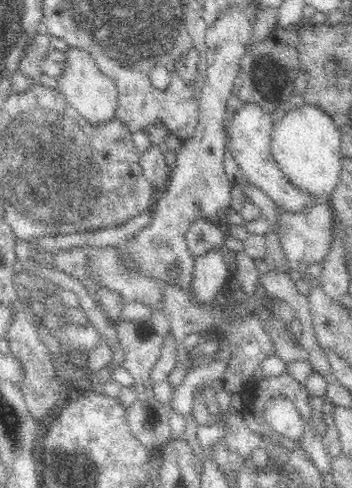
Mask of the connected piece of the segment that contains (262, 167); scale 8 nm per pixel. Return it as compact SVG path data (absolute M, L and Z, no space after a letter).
M256 103L240 105L240 108L237 108L228 119L226 149L234 157L241 175L252 187L258 188L263 194L267 195L276 207L283 208L291 213L297 213L299 210L305 209L307 204L312 204L315 201L312 197L297 192L293 186L287 184L287 180L272 160L270 133L275 120L275 113L263 109Z

